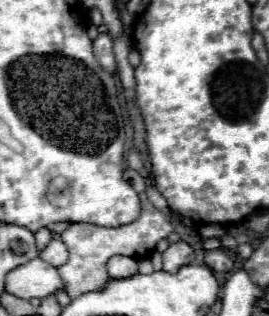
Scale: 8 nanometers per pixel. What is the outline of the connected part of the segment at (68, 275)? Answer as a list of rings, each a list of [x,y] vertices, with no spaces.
[[[126,170],[124,180],[136,190],[140,202],[142,202],[142,212],[136,222],[120,226],[120,228],[98,228],[92,224],[70,224],[60,236],[70,252],[70,258],[64,266],[58,268],[58,272],[66,284],[66,292],[70,298],[78,298],[80,294],[106,288],[106,280],[108,280],[106,264],[112,256],[122,254],[122,256],[130,256],[130,258],[148,258],[156,250],[156,244],[162,238],[168,238],[168,234],[174,230],[172,220],[150,204],[148,196],[146,196],[144,178],[134,170]]]

